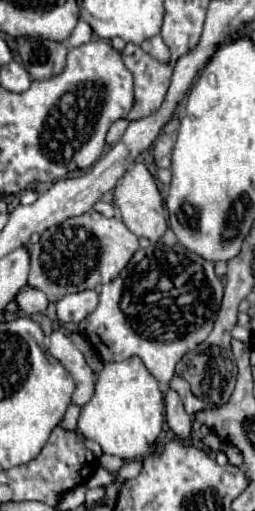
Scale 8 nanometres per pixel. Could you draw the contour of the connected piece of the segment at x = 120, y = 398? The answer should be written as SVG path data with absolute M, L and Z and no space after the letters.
M133 356L123 362L105 364L105 368L97 374L95 396L81 408L77 430L85 438L95 440L105 454L115 454L123 460L135 460L135 458L143 458L147 452L153 452L161 428L163 428L163 394L159 390L157 380L145 370L143 362L137 356Z

